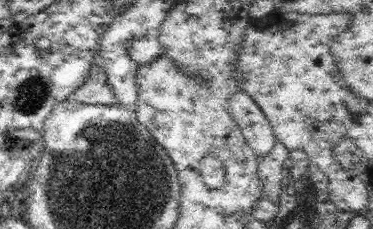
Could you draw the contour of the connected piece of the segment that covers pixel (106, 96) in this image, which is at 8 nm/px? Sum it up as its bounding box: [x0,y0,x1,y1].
[66,53,117,105]

